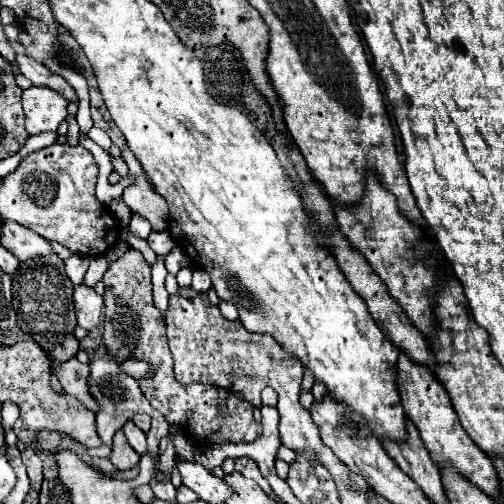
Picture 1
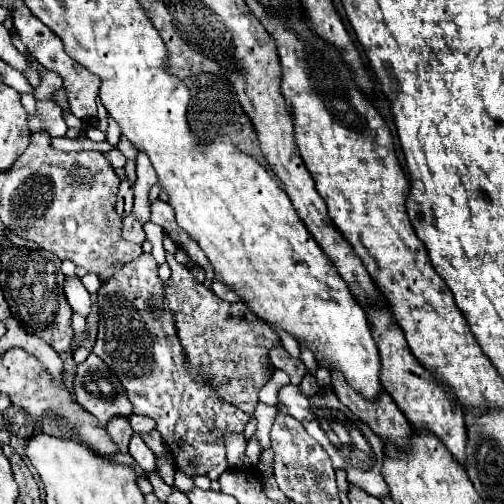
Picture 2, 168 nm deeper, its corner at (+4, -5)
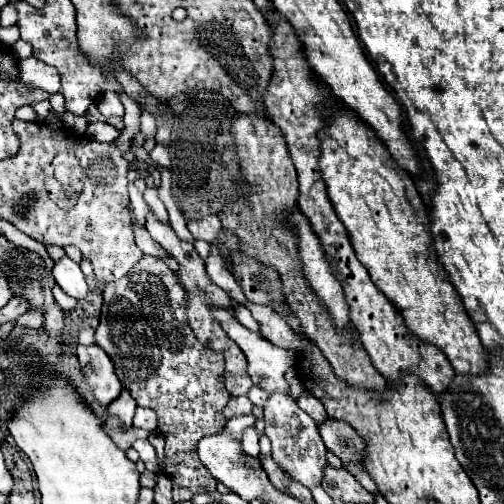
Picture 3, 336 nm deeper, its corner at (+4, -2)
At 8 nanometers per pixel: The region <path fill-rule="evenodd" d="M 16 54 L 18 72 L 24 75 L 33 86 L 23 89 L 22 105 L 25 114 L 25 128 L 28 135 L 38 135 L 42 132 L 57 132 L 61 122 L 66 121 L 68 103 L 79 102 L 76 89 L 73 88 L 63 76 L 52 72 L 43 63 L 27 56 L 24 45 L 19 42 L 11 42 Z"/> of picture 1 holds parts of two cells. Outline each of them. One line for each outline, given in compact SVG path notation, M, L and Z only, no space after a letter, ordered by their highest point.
M11 42L16 54L18 72L24 75L34 86L46 86L66 98L66 101L79 102L76 89L73 88L63 76L52 72L43 63L27 56L24 45L19 42Z
M32 86L23 89L22 99L25 114L25 128L28 135L38 135L42 132L57 132L61 122L66 121L68 101L60 93L46 86Z

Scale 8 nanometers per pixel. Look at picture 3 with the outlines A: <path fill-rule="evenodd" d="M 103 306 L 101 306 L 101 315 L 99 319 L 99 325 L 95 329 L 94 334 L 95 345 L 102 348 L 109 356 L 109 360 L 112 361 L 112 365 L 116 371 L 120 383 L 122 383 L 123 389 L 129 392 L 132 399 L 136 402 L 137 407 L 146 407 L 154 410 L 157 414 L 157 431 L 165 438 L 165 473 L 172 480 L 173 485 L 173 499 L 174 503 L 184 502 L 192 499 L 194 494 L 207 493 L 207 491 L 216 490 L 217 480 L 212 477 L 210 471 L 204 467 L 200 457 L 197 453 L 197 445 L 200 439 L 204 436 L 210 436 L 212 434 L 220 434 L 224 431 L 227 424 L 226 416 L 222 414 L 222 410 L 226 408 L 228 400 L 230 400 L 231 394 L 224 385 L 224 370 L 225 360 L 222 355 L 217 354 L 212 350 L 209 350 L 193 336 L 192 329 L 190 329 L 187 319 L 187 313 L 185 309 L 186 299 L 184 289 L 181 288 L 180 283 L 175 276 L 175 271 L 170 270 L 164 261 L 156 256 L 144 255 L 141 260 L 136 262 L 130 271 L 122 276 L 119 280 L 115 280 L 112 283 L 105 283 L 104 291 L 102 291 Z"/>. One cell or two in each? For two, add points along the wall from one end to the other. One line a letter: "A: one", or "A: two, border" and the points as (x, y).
A: one

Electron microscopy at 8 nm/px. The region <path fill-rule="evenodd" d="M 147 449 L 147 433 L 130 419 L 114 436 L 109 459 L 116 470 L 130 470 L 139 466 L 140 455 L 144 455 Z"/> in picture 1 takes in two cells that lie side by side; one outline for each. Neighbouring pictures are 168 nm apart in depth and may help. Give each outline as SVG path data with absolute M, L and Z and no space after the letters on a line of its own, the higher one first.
M131 419L122 426L121 430L125 434L125 438L128 439L128 443L133 450L139 455L144 455L144 452L148 449L147 433L142 432Z
M122 430L114 436L111 450L109 459L116 470L126 471L139 466L140 455L129 445Z

